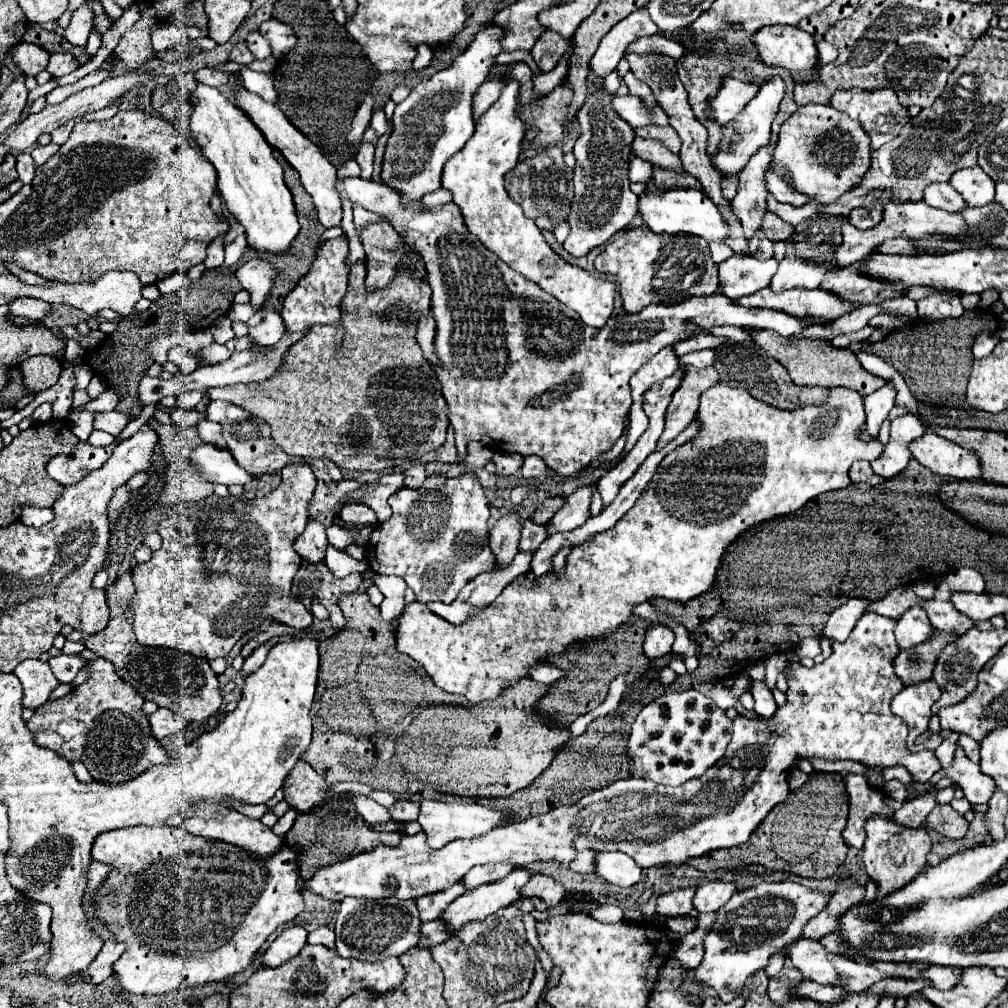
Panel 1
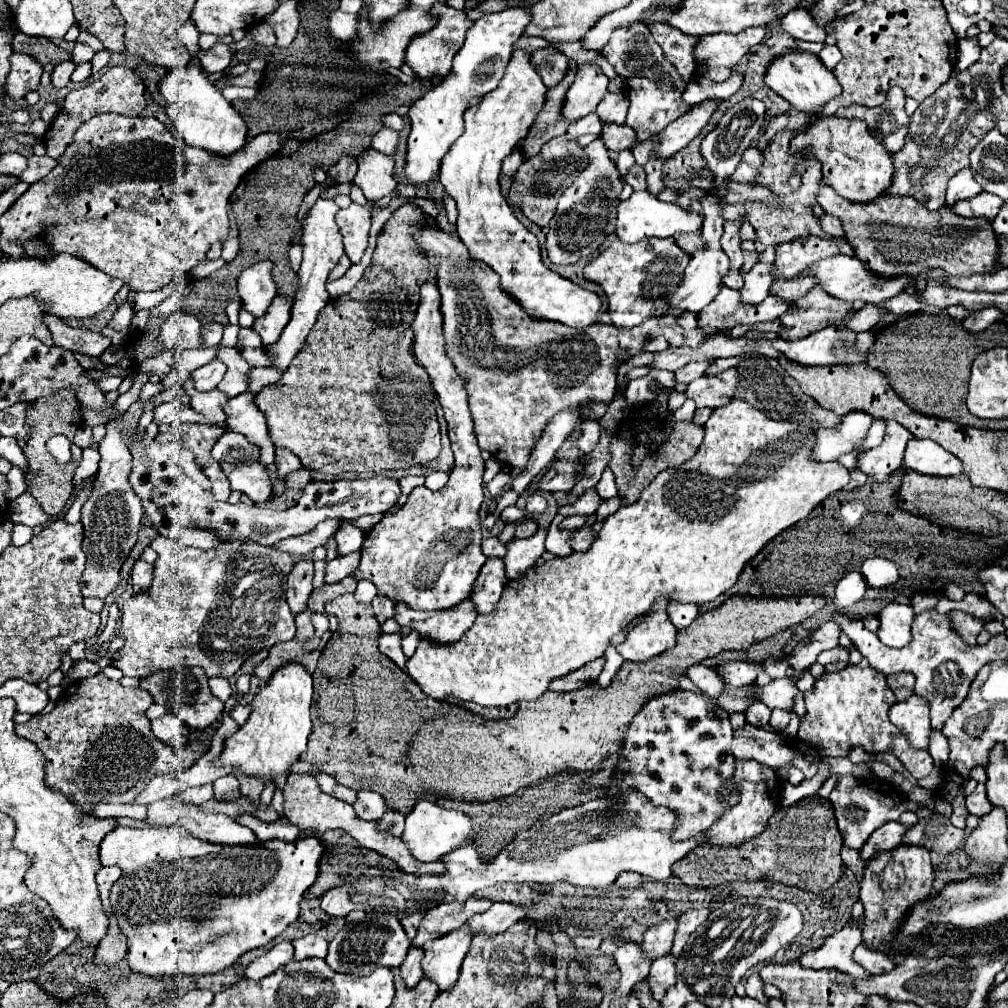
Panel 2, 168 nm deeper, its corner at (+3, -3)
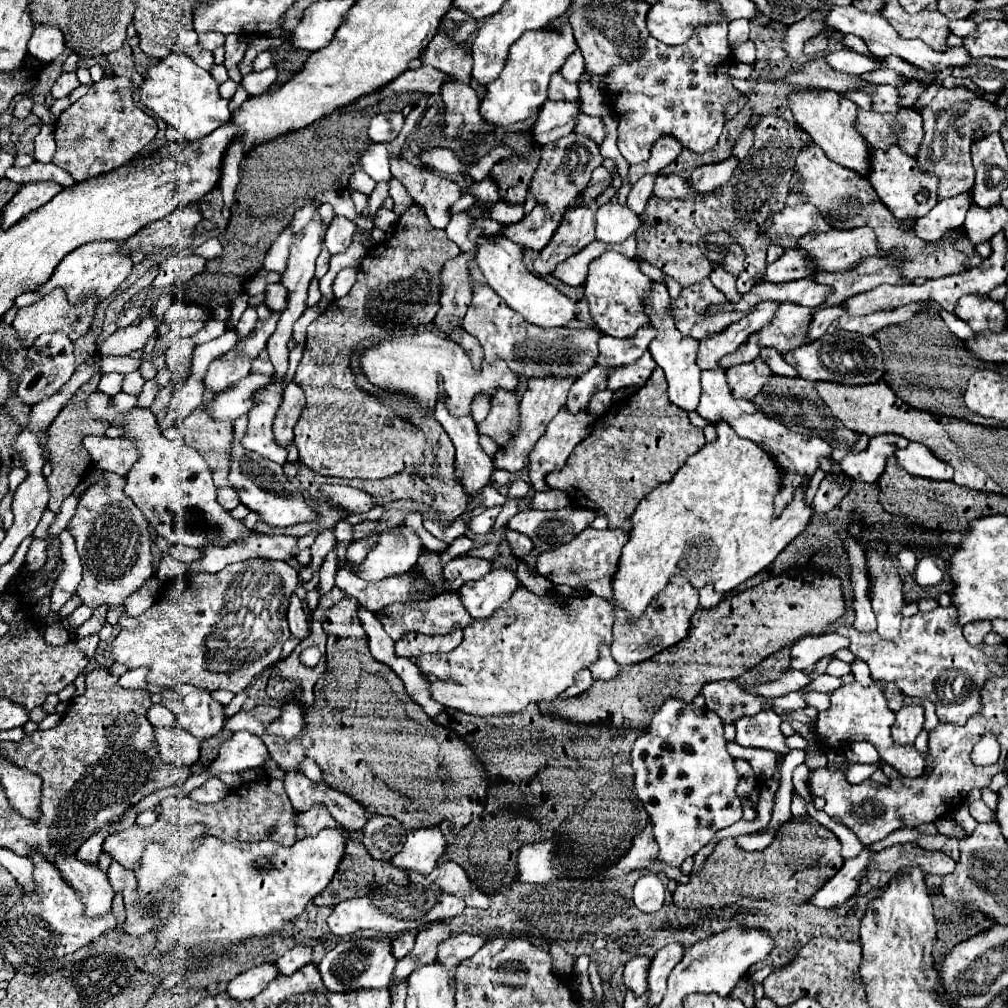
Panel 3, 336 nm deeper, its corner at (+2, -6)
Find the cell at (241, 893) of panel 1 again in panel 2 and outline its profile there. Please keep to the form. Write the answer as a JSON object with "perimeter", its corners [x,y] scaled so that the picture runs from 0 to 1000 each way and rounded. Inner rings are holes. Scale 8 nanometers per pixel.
{"perimeter":[[[119,819],[111,823],[99,837],[99,853],[121,861],[121,871],[113,877],[109,893],[117,919],[127,929],[127,958],[151,970],[212,966],[230,958],[242,944],[264,938],[296,911],[298,893],[315,871],[319,847],[321,837],[313,829],[296,831],[294,835],[264,833],[244,839],[220,839],[192,831],[181,819]]]}

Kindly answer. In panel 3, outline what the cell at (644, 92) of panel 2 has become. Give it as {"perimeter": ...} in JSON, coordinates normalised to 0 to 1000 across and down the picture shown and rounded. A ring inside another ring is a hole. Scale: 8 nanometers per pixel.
{"perimeter":[[[703,23],[693,27],[691,35],[688,35],[678,45],[660,45],[648,37],[640,43],[640,55],[624,64],[610,66],[602,76],[602,96],[608,98],[608,110],[614,118],[614,150],[622,158],[622,162],[638,162],[644,158],[646,144],[658,134],[672,136],[678,146],[684,146],[689,152],[703,150],[717,128],[719,122],[719,106],[739,96],[727,84],[723,84],[723,64],[725,64],[725,49],[721,43],[721,25],[719,23]]]}

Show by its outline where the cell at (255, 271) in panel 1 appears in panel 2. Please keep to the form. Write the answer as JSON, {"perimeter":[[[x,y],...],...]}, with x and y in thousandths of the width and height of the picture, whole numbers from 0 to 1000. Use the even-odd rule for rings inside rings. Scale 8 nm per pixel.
{"perimeter":[[[256,260],[250,266],[242,268],[236,276],[236,290],[240,304],[252,313],[258,315],[266,308],[268,300],[274,294],[274,282],[270,278],[270,262]]]}

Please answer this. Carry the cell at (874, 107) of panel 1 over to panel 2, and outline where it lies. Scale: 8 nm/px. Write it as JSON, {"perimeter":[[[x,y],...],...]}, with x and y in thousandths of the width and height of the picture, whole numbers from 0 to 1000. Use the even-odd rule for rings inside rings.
{"perimeter":[[[885,87],[875,105],[859,107],[845,103],[841,107],[833,107],[829,115],[857,119],[863,125],[865,133],[873,141],[877,141],[883,151],[897,147],[897,137],[903,127],[903,115],[897,111],[897,91],[893,87]]]}

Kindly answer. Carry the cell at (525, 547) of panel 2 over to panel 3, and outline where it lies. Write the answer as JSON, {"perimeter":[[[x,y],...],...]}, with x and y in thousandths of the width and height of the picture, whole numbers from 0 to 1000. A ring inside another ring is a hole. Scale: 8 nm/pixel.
{"perimeter":[[[495,561],[479,574],[461,578],[457,582],[457,594],[461,594],[461,604],[469,610],[469,614],[483,614],[505,596],[513,582],[515,576],[511,572],[511,564]]]}

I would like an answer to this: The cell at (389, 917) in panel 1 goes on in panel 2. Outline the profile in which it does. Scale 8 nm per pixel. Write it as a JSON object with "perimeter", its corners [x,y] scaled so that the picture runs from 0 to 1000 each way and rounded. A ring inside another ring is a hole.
{"perimeter":[[[347,905],[341,921],[331,929],[331,933],[325,938],[323,956],[337,966],[365,968],[375,958],[381,960],[399,958],[405,940],[407,940],[407,933],[391,909],[373,907],[373,905]]]}

